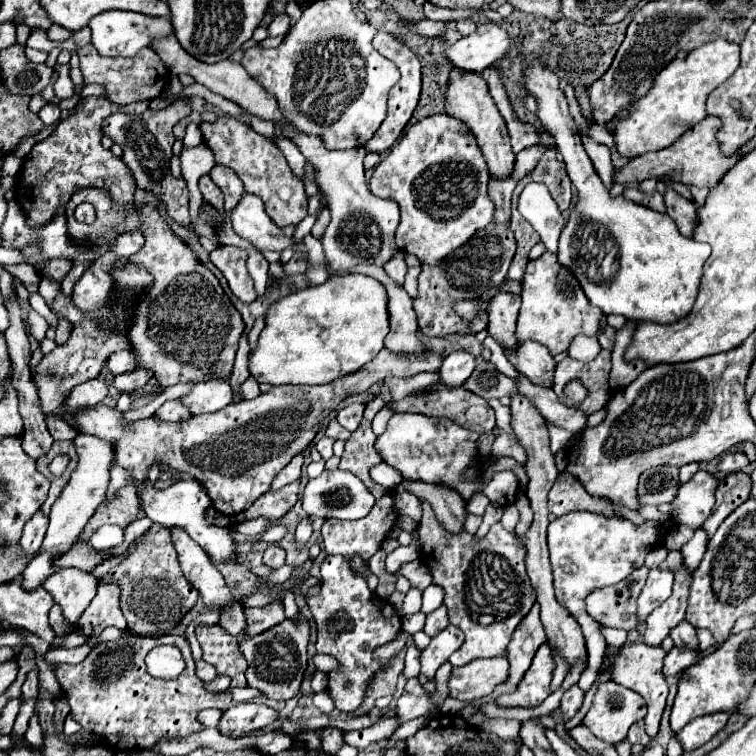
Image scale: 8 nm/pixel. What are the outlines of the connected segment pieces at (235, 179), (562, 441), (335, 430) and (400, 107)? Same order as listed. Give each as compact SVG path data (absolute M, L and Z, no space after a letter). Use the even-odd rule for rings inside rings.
M216 165L212 171L210 171L210 177L212 181L222 189L224 193L224 211L232 211L232 207L236 207L236 203L240 203L242 195L246 193L244 189L244 183L240 181L238 175L234 175L230 169L226 167L220 167Z
M546 423L546 425L548 425L548 433L550 433L550 451L558 453L572 439L572 433L568 433L568 431L560 429L560 427L554 427L550 423Z
M332 419L330 425L328 425L328 429L326 429L326 435L332 437L332 439L342 439L342 441L346 441L346 439L350 437L350 431L344 429L336 419Z
M380 31L380 33L374 37L374 49L376 49L380 55L388 57L390 61L394 61L396 67L398 67L400 73L402 73L400 81L390 89L390 97L388 97L388 115L386 115L386 119L382 121L380 129L376 131L376 135L364 145L364 149L366 149L368 153L378 153L378 155L382 155L384 151L388 151L388 149L394 145L394 141L398 139L398 135L402 133L402 129L406 127L406 123L410 121L410 117L412 117L412 113L414 113L414 109L416 109L416 105L418 105L422 73L420 73L420 61L418 61L418 57L416 57L402 41L394 39L392 35Z

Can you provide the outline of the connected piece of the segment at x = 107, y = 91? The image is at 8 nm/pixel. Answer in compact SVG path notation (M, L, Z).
M90 43L80 47L80 67L82 67L82 75L84 75L84 85L90 83L98 83L104 87L104 99L118 103L118 105L128 105L128 103L136 103L136 101L150 101L154 97L158 97L168 79L170 73L164 67L164 63L160 63L160 57L150 49L144 47L144 51L136 53L134 57L102 57Z

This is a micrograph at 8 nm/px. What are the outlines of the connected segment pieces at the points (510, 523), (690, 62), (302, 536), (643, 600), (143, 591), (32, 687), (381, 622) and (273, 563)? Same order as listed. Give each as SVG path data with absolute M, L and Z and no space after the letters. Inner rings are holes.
M510 505L510 507L504 509L504 515L502 515L500 523L502 523L502 527L506 527L508 531L514 531L518 519L520 519L520 511L518 511L514 505Z
M724 39L700 45L690 51L686 59L674 59L668 63L668 67L656 75L654 85L644 97L614 115L612 135L616 151L626 159L634 159L638 155L670 147L692 125L700 123L706 117L708 95L736 71L738 63L740 47Z
M306 515L304 519L300 521L296 530L295 530L295 539L298 543L306 543L311 537L312 534L312 524L310 521L310 517Z
M650 569L648 581L638 597L638 617L646 619L672 593L674 573L670 569Z
M152 525L140 539L140 543L128 551L128 555L124 557L124 561L110 569L108 573L102 575L102 579L98 579L98 585L102 583L116 583L120 587L120 609L128 621L128 627L136 633L166 633L168 629L172 629L196 603L198 599L198 591L184 579L180 565L176 561L176 551L174 545L170 541L170 529L160 527L160 525ZM132 597L138 599L148 599L136 605L132 605ZM160 597L168 597L166 603L156 603L154 599Z
M34 667L34 669L26 675L26 681L24 681L24 685L22 685L22 697L24 697L24 699L32 699L32 697L36 697L36 693L38 693L38 669Z
M328 556L321 564L321 574L323 583L320 593L308 597L308 607L318 627L316 651L332 655L340 665L336 671L342 675L328 673L328 695L332 697L336 711L356 715L364 703L368 681L392 665L392 659L374 659L374 651L392 643L400 635L400 615L390 603L382 599L374 601L365 577L353 572L343 556ZM342 683L350 683L350 687L346 689Z
M270 545L264 553L264 565L268 565L270 569L280 569L284 565L284 559L286 559L286 553L278 545Z

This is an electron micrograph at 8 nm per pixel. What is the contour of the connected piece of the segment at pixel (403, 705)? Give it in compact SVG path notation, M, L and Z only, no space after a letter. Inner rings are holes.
M408 679L402 697L396 701L396 719L398 727L416 717L434 717L434 709L430 705L430 695L422 689L418 679Z

